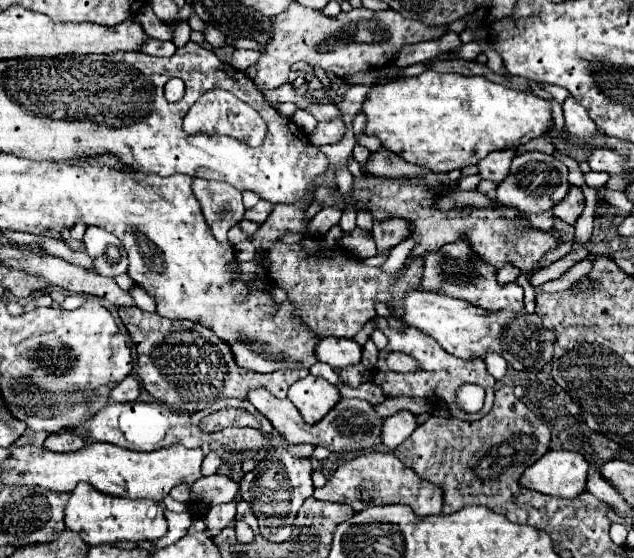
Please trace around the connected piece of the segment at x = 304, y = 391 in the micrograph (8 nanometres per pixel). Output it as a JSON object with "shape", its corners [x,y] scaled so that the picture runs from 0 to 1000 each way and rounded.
{"shape":[[[486,670],[483,677],[461,688],[454,717],[470,731],[486,760],[505,756],[536,717],[533,695],[511,677]]]}

